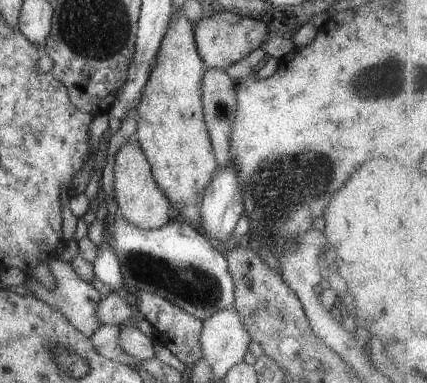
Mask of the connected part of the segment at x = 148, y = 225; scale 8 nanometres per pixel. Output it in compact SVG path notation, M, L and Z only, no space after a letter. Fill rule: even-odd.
M133 136L129 137L115 153L113 188L115 191L114 203L127 222L149 230L162 227L169 221L170 203L163 192L158 189L146 156Z

